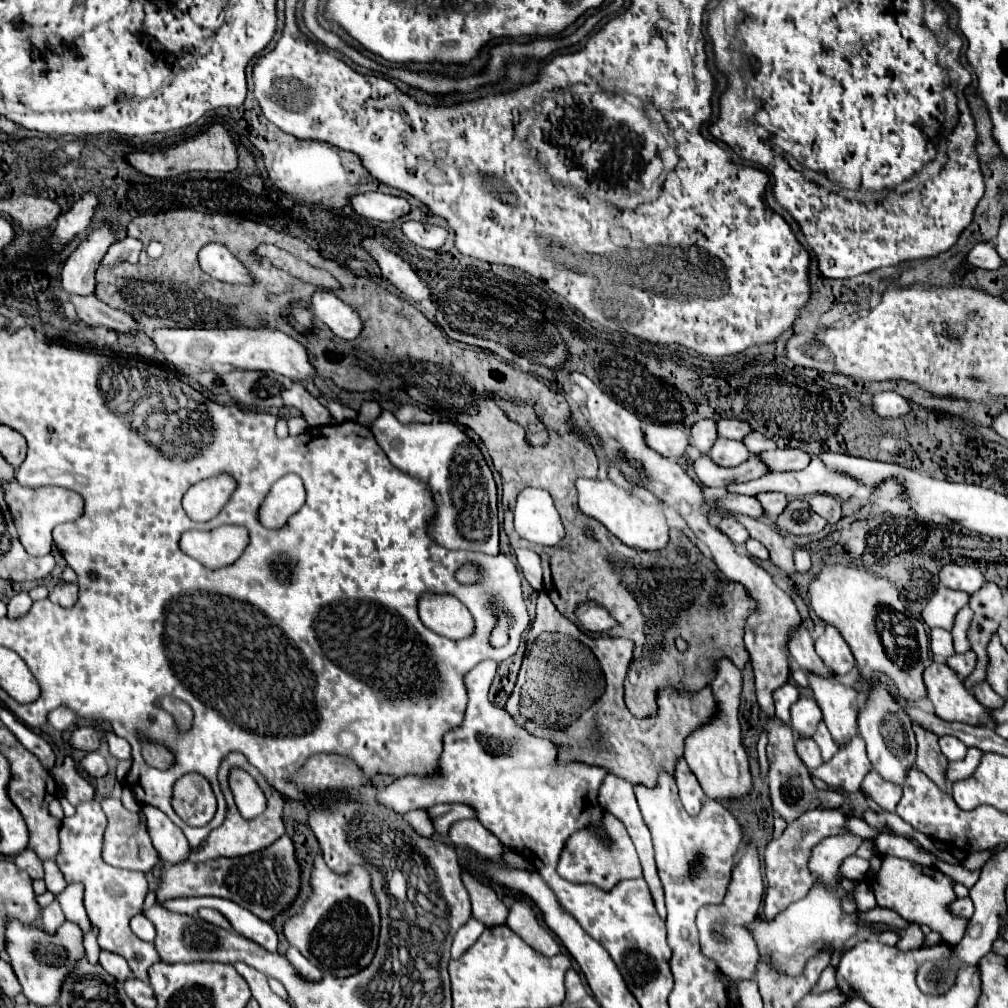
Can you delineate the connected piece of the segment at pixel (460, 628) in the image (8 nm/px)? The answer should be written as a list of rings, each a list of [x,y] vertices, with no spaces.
[[[425,594],[419,600],[419,616],[427,628],[452,640],[473,636],[475,630],[471,612],[449,594]]]

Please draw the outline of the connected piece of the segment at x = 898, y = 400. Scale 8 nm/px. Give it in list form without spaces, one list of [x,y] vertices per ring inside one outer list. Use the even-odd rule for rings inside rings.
[[[879,392],[871,400],[871,408],[879,418],[897,418],[909,412],[909,402],[897,392]]]

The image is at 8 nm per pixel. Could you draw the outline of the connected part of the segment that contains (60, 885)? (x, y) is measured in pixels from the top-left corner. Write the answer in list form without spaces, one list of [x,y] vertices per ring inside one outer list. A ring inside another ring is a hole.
[[[43,862],[43,866],[45,866],[45,884],[47,884],[47,890],[49,892],[53,892],[53,894],[59,894],[61,890],[65,890],[65,886],[67,886],[67,882],[65,882],[65,878],[61,876],[61,870],[57,868],[57,864],[55,862]]]

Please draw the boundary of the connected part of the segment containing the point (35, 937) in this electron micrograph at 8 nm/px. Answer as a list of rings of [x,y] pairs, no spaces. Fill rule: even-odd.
[[[17,920],[9,922],[9,928],[5,930],[9,936],[9,956],[11,956],[11,966],[19,978],[19,984],[23,988],[23,994],[27,996],[29,1002],[37,1006],[49,1006],[57,1002],[57,992],[61,990],[61,980],[67,976],[75,966],[77,960],[83,954],[83,934],[79,926],[65,922],[55,936],[49,936],[37,926],[21,926]]]

